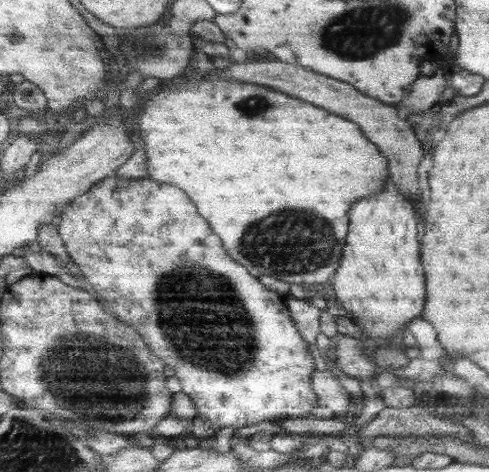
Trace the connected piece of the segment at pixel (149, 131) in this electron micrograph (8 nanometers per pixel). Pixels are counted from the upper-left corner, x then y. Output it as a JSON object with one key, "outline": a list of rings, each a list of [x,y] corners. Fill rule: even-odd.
{"outline":[[[196,77],[192,80],[180,79],[174,82],[163,83],[157,90],[151,93],[149,101],[139,106],[138,129],[143,143],[148,151],[148,173],[154,181],[164,181],[172,185],[180,185],[196,205],[200,205],[200,213],[212,221],[212,227],[220,237],[224,237],[224,245],[228,245],[228,253],[236,257],[242,265],[252,269],[252,275],[260,278],[260,275],[272,275],[288,283],[314,284],[328,283],[334,273],[338,273],[344,257],[346,237],[350,233],[350,211],[356,201],[362,197],[374,195],[376,191],[382,192],[388,186],[388,175],[391,176],[388,157],[384,157],[376,143],[372,143],[358,123],[344,119],[340,115],[332,115],[326,109],[320,109],[308,101],[302,101],[298,97],[286,95],[283,90],[270,89],[265,85],[254,85],[250,82],[230,81],[228,78],[204,78]]]}

